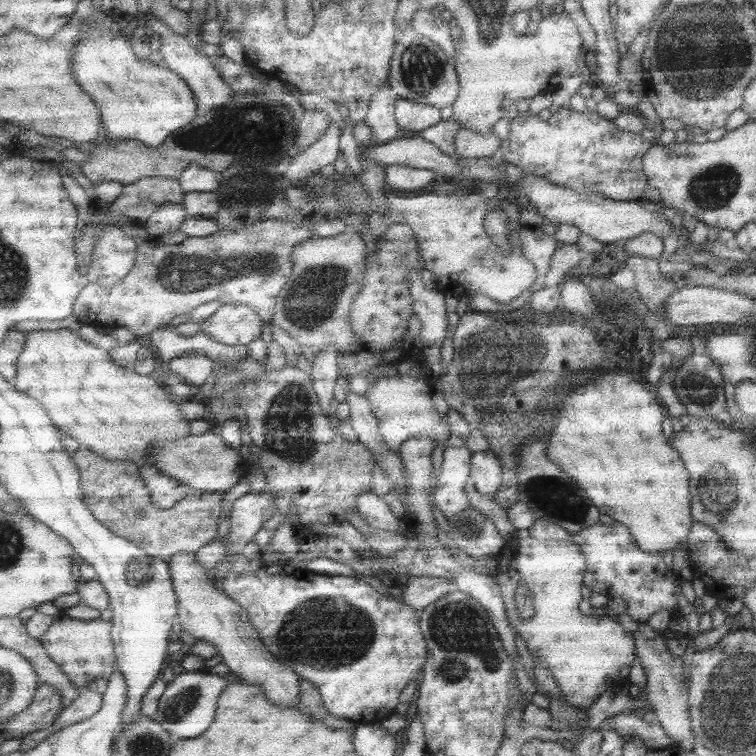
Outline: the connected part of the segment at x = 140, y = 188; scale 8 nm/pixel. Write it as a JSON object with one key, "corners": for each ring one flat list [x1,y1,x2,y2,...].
{"corners":[[167,177,146,178,126,185,124,194,108,208,115,221,117,216,133,218,140,224,167,204,183,204,187,190,178,179]]}

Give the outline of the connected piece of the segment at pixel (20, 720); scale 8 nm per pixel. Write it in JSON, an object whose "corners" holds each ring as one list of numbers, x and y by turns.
{"corners":[[45,684,38,690,32,706,9,721,3,733,10,740,23,739,28,734,44,730,55,724,57,718,62,716,66,705,60,690]]}

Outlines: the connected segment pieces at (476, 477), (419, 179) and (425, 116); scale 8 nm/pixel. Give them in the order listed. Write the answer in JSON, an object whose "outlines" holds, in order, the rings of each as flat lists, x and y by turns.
{"outlines":[[[492,449,471,454,471,471,469,476,474,480,474,488,480,494,493,496,501,486,502,469,499,458]],[[398,164,385,167,385,183,392,189,413,191,426,187,436,177,437,174,432,170,409,168]],[[402,99,395,103,395,119,402,130,414,130,418,134,419,131,442,121,441,117,440,109,426,104]]]}

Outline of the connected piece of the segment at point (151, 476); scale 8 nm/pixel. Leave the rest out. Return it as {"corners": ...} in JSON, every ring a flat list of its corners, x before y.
{"corners":[[146,466,142,471,152,498,155,499,156,507,170,509,178,506,178,503,194,490,178,479,164,474,157,466]]}

